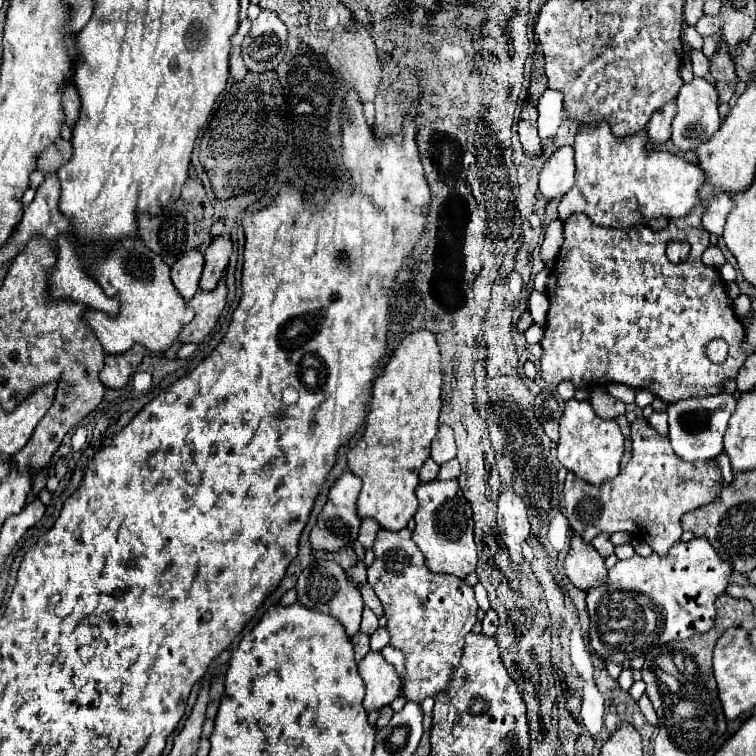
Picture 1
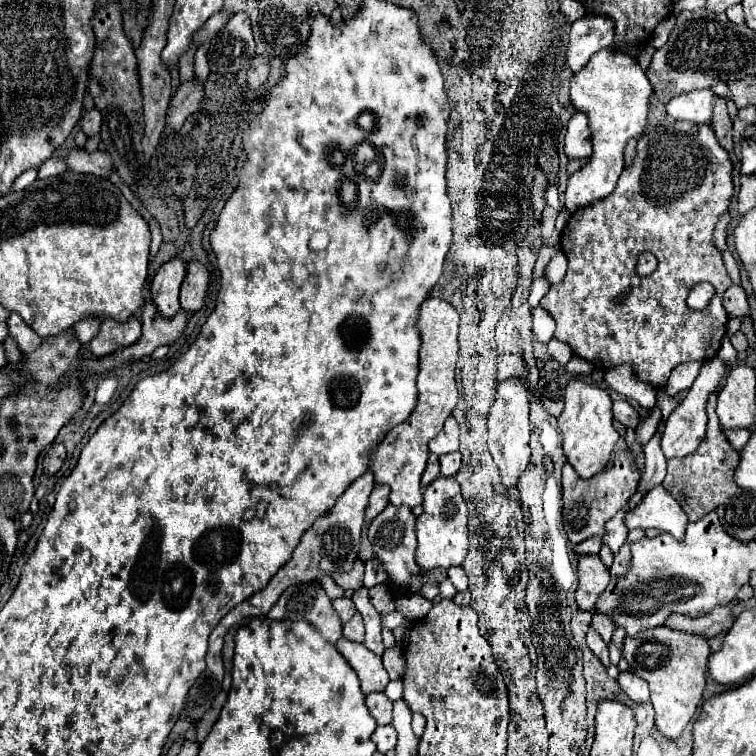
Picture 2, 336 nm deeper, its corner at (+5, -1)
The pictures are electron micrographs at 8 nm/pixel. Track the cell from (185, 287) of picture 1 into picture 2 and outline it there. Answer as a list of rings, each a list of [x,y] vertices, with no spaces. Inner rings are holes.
[[[171,259],[163,263],[153,277],[151,283],[151,293],[153,301],[157,303],[159,313],[165,317],[173,317],[181,307],[179,307],[179,289],[187,273],[187,263],[183,259]]]

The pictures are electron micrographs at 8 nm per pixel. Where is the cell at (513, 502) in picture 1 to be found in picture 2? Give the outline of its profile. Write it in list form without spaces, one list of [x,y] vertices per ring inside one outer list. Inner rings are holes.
[[[507,379],[499,383],[497,395],[495,395],[495,405],[491,407],[489,419],[489,441],[487,447],[493,455],[493,461],[497,463],[501,471],[501,485],[505,489],[513,489],[519,475],[527,469],[529,463],[529,401],[527,401],[527,389],[523,381],[519,379]]]

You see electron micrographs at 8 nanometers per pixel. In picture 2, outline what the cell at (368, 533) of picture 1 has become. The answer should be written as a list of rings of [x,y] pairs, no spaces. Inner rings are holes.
[[[375,485],[369,495],[369,505],[365,509],[365,519],[373,521],[389,503],[389,487],[387,485]]]

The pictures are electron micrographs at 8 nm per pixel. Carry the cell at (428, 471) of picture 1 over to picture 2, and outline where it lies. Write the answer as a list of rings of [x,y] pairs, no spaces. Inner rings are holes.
[[[429,455],[429,461],[427,461],[427,469],[425,469],[425,473],[423,473],[423,479],[421,479],[421,483],[423,483],[423,487],[427,487],[431,481],[435,481],[439,477],[439,457],[437,455]]]

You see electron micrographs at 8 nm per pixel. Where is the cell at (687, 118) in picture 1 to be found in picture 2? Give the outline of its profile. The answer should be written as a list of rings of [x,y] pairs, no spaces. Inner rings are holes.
[[[691,91],[685,95],[673,97],[665,109],[667,115],[677,121],[691,121],[695,125],[711,125],[711,103],[713,103],[713,91]]]

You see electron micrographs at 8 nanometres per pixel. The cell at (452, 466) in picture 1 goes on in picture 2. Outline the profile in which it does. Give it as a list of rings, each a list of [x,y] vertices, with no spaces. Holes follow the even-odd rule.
[[[449,453],[449,455],[443,455],[441,459],[441,475],[443,477],[453,477],[457,471],[459,471],[459,465],[461,465],[461,453]]]

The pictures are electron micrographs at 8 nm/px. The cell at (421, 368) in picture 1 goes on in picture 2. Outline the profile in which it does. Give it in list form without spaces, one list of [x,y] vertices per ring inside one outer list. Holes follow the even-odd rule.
[[[427,297],[421,305],[417,329],[421,333],[421,349],[419,349],[419,375],[417,375],[417,405],[411,417],[397,427],[393,427],[377,451],[369,459],[369,469],[375,475],[375,483],[389,485],[389,503],[391,505],[407,505],[417,507],[423,503],[421,493],[421,475],[429,457],[429,441],[439,433],[445,419],[451,415],[457,405],[457,387],[455,387],[455,361],[457,361],[457,327],[459,315],[443,299]]]

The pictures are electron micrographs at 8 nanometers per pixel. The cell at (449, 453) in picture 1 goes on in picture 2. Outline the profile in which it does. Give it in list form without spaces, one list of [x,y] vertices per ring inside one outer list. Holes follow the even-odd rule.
[[[449,417],[441,429],[441,433],[429,441],[429,451],[437,457],[459,451],[459,425],[453,417]]]

